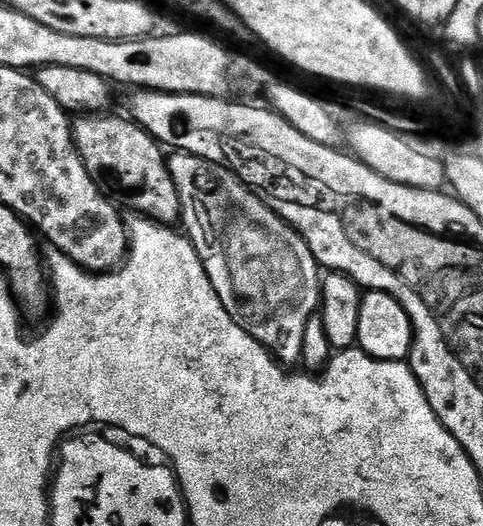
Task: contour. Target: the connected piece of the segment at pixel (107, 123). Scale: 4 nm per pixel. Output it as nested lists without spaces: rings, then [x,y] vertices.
[[[88,111],[72,121],[72,138],[86,171],[98,183],[105,177],[136,208],[137,214],[151,217],[161,225],[175,226],[180,221],[180,200],[165,150],[135,121],[110,114]]]

